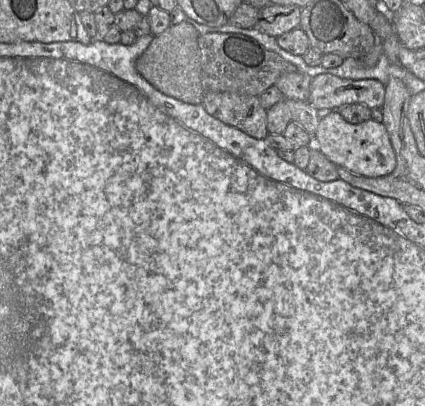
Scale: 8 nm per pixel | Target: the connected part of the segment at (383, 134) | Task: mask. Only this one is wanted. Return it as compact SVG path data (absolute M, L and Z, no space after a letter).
M339 110L322 112L313 146L317 147L337 167L366 177L389 175L396 167L396 155L383 122L372 118L359 124L348 122Z

